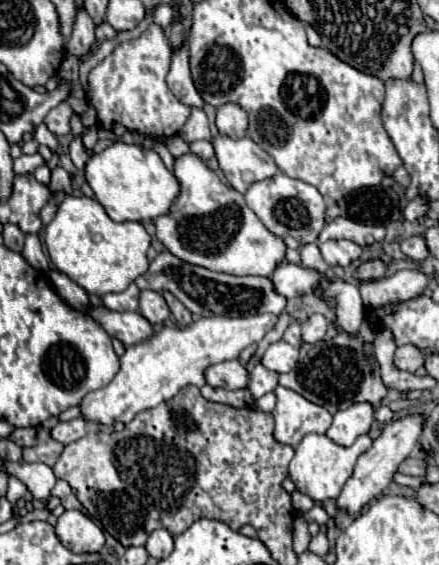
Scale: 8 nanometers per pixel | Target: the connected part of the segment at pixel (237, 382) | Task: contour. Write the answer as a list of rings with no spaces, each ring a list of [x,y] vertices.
[[[238,359],[230,361],[220,361],[216,365],[210,365],[204,369],[206,383],[212,387],[222,387],[222,389],[242,389],[248,385],[248,375],[246,369]]]

